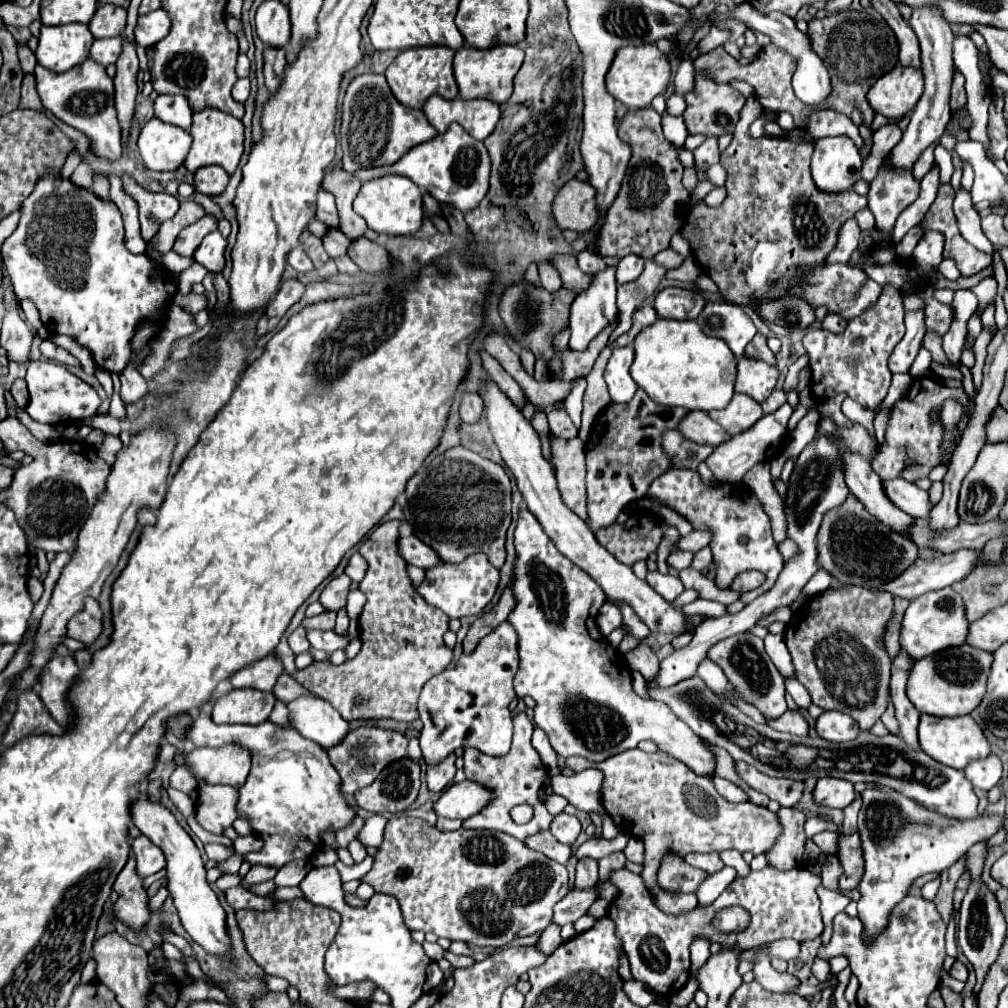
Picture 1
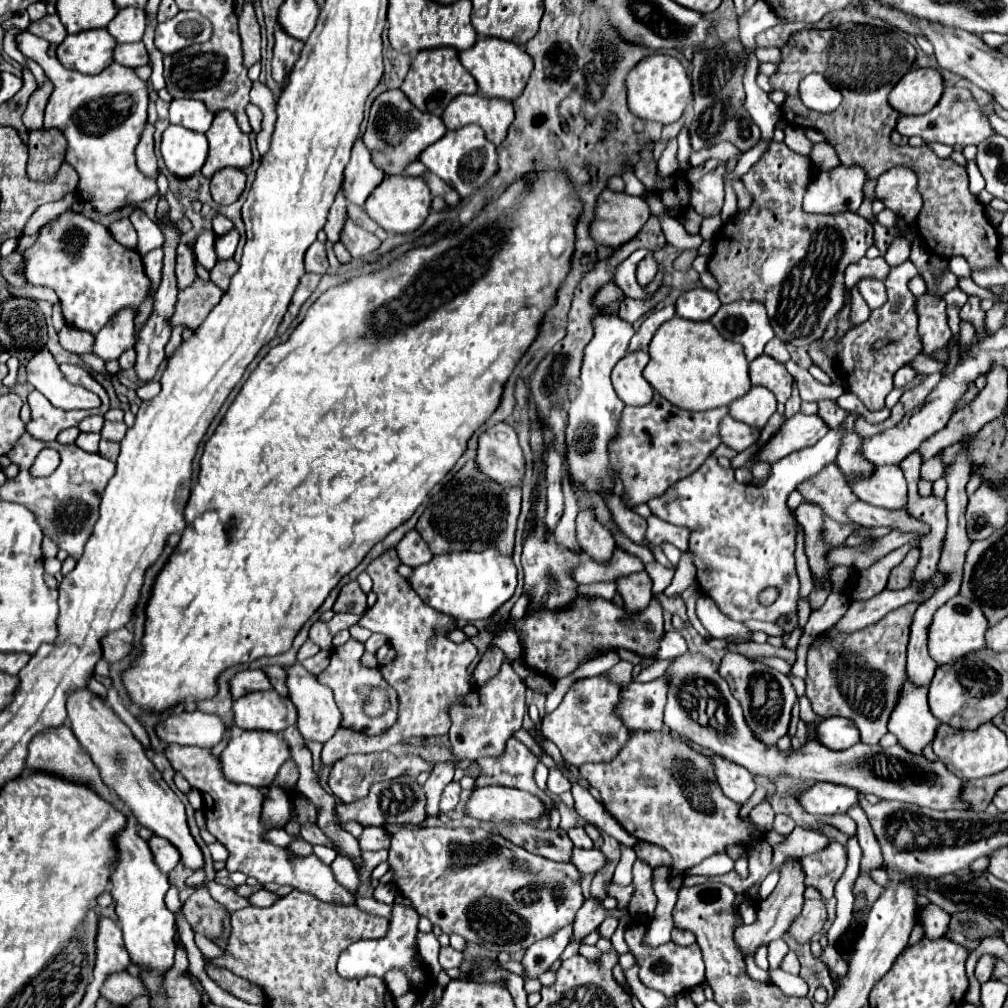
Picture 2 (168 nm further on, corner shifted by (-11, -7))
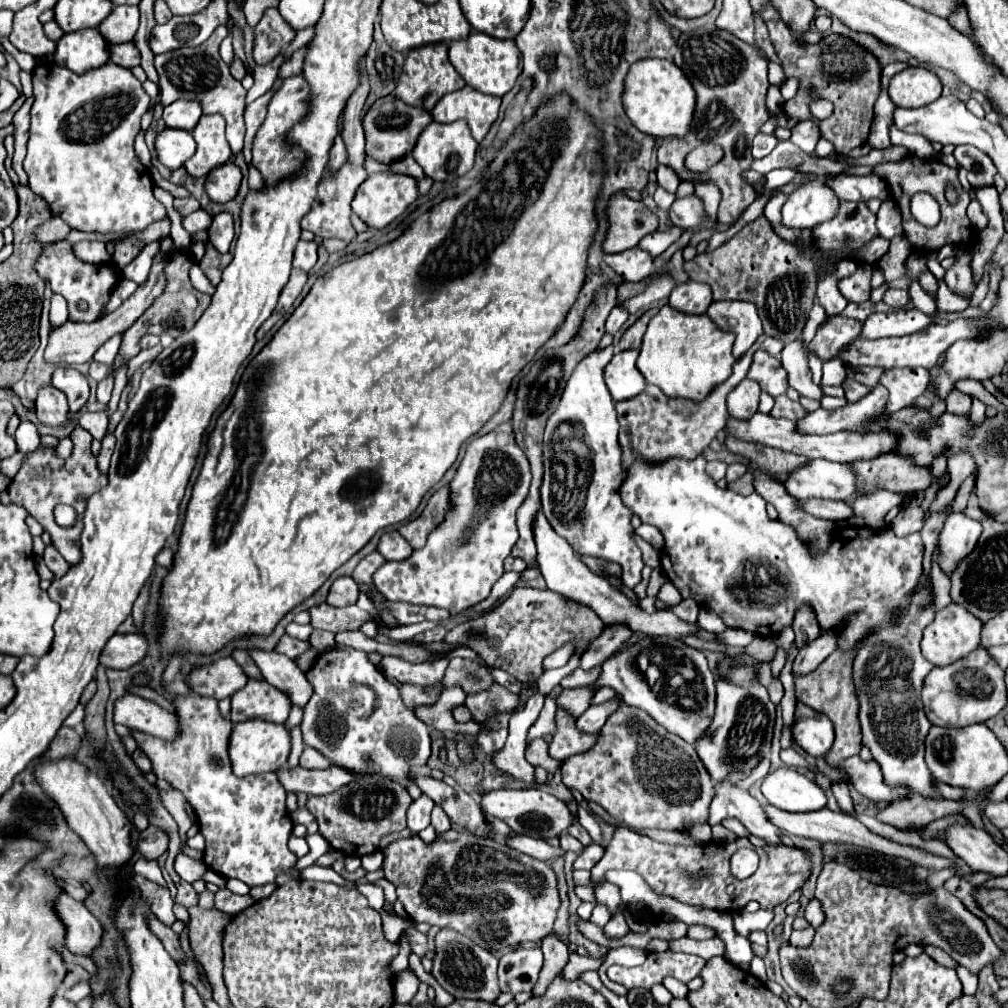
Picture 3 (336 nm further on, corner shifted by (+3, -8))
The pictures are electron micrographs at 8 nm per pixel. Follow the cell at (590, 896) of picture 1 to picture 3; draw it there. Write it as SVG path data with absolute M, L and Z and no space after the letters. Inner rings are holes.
M512 950L500 958L498 966L498 986L500 992L530 992L530 988L538 980L538 972L542 968L542 950Z

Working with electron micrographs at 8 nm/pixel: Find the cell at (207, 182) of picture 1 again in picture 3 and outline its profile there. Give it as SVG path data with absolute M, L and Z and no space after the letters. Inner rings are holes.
M226 162L214 168L206 178L206 192L214 202L230 202L242 182L242 172L234 162Z

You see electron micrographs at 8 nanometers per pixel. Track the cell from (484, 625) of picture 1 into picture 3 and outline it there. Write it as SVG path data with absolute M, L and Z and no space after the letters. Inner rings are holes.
M494 684L486 692L466 698L466 708L472 712L472 720L478 724L484 724L498 714L514 712L518 704L520 704L520 696L508 692L504 686L498 684Z

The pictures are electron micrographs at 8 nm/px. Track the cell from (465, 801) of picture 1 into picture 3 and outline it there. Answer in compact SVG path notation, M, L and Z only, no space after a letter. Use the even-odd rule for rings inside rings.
M530 788L530 790L494 790L494 792L486 792L482 794L480 806L486 814L492 814L500 820L504 820L514 832L524 832L526 836L534 836L534 838L558 838L562 832L566 832L572 822L574 822L574 814L568 810L568 806L558 800L556 796L538 790L538 788Z

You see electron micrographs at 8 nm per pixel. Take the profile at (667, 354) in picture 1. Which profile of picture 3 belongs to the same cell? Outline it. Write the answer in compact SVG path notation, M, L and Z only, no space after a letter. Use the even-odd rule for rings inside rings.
M662 306L660 312L650 320L644 334L638 370L648 384L662 388L666 396L680 396L700 402L712 392L716 384L730 376L734 364L732 344L734 334L720 330L710 316L684 314L676 312L672 306Z

